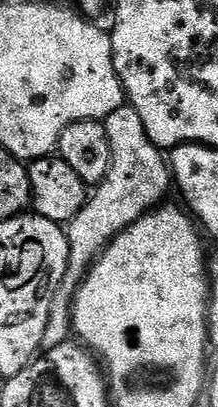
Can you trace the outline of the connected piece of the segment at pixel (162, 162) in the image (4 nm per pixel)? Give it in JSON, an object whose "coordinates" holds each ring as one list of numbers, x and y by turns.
{"coordinates":[[126,104,115,108,115,112,111,112,111,116,103,121,111,144,111,169,86,197,85,207,67,223,69,263,55,292,51,316,47,316,47,332,43,332,41,341,42,351,59,348,59,344,70,341,73,334,73,298,106,246,144,214,162,205,168,199,165,197,169,194,169,186,171,190,170,163,162,150,147,136,147,128,143,128,139,112]]}

